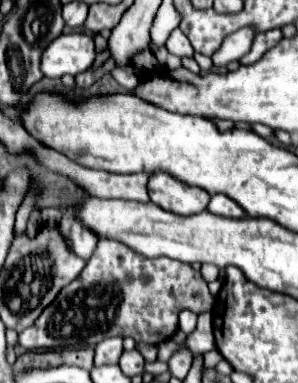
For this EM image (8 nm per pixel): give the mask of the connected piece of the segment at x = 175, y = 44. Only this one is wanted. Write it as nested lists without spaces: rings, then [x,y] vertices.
[[[178,28],[170,34],[170,38],[168,38],[168,42],[166,42],[166,50],[168,50],[170,54],[178,56],[178,58],[184,58],[184,56],[192,58],[192,54],[194,54],[188,38],[186,38]]]

